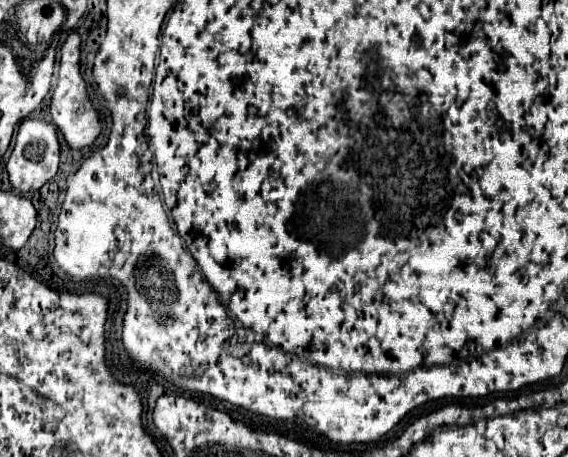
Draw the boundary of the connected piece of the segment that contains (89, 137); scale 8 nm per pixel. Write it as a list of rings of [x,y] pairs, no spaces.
[[[70,33],[60,49],[60,73],[58,73],[58,85],[52,95],[50,113],[52,113],[52,123],[62,131],[66,143],[72,149],[88,147],[100,135],[100,129],[102,129],[100,115],[94,109],[86,91],[86,83],[80,75],[80,35],[78,33]]]

